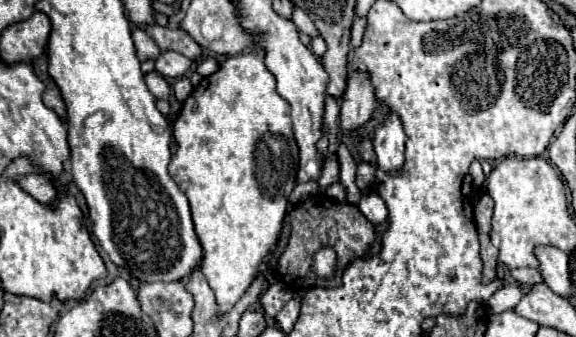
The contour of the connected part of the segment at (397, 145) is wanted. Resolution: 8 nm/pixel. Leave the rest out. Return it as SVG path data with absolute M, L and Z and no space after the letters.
M390 111L382 125L374 129L374 149L378 157L378 167L388 173L398 173L404 163L404 143L406 143L406 133L402 127L400 117Z

